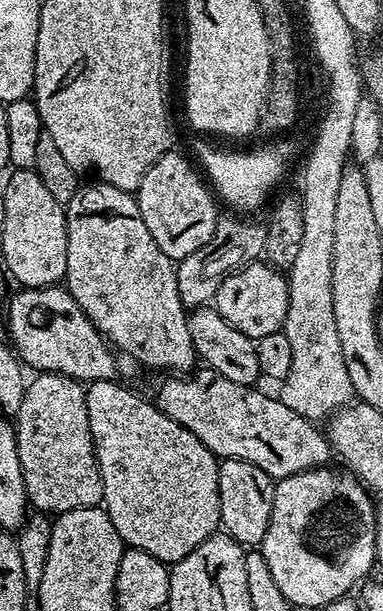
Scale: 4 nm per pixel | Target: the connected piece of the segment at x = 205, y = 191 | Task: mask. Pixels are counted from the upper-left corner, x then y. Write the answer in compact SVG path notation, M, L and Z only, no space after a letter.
M176 151L163 154L150 167L147 175L143 175L143 183L135 194L140 217L143 223L147 223L151 239L155 239L163 255L173 258L174 262L191 255L191 251L199 251L199 247L211 239L219 216L218 202L210 186L191 164L190 158L186 157L180 157Z

